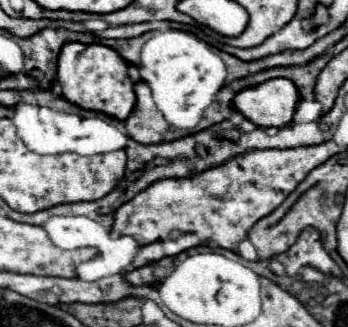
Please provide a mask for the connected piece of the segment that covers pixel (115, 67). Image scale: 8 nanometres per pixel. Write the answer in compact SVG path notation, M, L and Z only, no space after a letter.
M80 42L64 44L58 58L58 84L62 88L62 96L84 110L102 112L116 120L126 120L134 110L136 96L134 84L128 78L128 64L114 48Z

